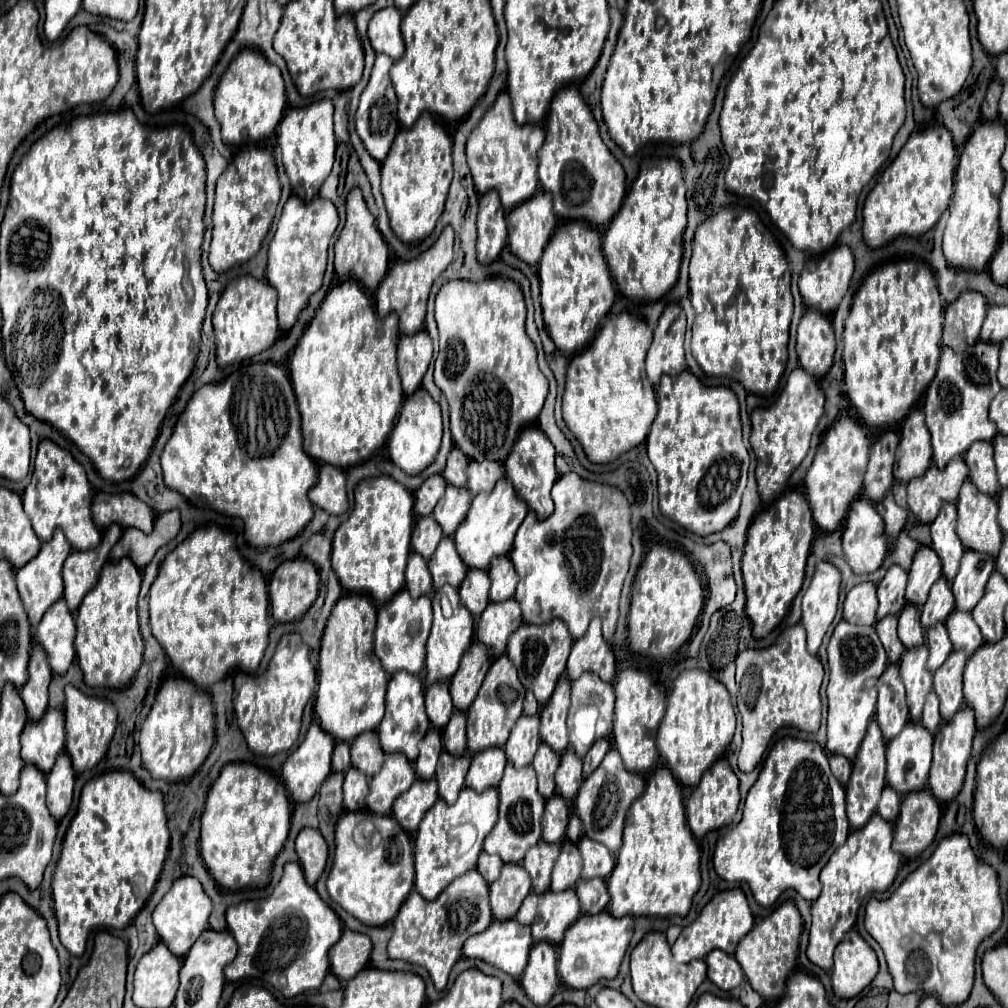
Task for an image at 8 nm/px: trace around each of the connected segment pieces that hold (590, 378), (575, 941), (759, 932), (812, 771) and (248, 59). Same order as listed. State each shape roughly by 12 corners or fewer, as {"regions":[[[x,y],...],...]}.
{"regions":[[[609,314],[569,364],[563,418],[607,464],[657,414],[653,332]],[[581,916],[559,946],[575,990],[613,980],[633,918]],[[787,900],[735,958],[763,998],[781,998],[797,962],[801,914]],[[783,738],[717,840],[761,906],[813,902],[847,840],[845,790],[815,742]],[[241,50],[215,90],[227,146],[275,134],[285,114],[277,66]]]}

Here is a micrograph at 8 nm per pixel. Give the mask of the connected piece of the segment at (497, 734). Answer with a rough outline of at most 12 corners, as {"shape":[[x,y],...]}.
{"shape":[[503,654],[467,712],[469,752],[503,748],[525,686]]}

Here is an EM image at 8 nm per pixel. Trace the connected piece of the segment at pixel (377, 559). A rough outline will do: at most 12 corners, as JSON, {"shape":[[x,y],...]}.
{"shape":[[389,476],[355,488],[331,564],[387,604],[405,582],[413,494]]}

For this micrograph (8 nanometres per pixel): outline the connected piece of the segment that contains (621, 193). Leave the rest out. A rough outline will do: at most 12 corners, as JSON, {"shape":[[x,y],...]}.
{"shape":[[575,86],[553,96],[539,182],[563,220],[607,226],[625,172]]}

